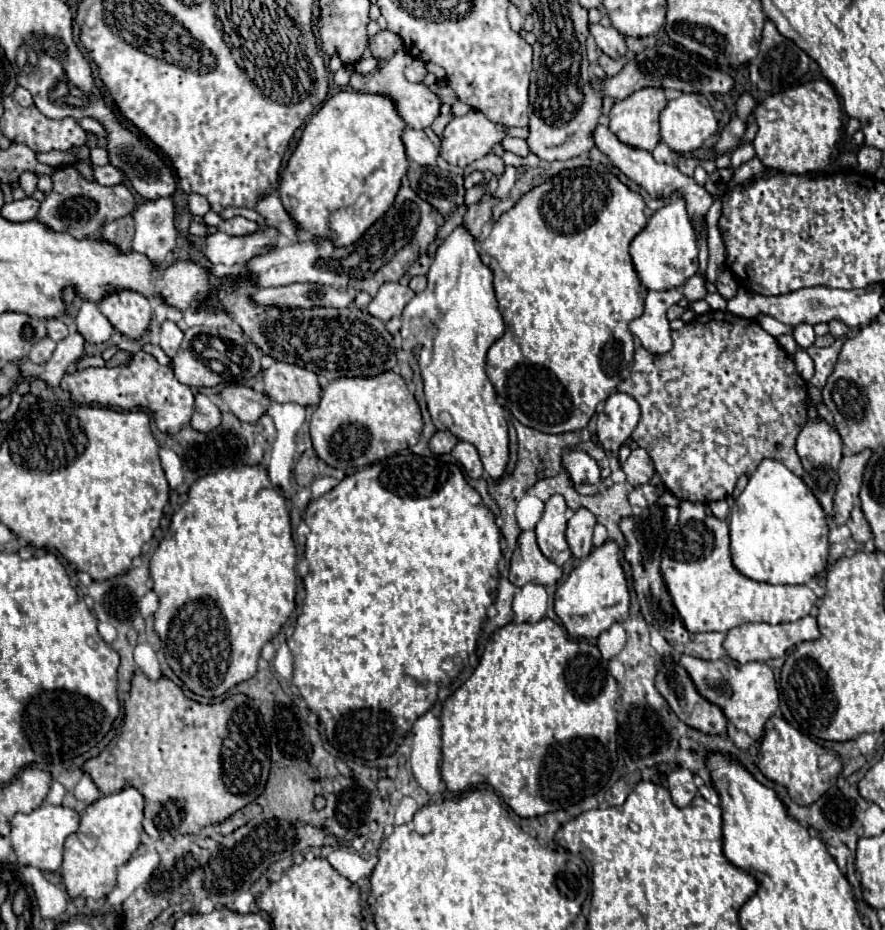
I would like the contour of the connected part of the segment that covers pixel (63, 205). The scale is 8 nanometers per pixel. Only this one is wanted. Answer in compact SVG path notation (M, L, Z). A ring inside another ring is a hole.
M71 165L59 167L51 179L53 179L53 189L47 195L47 199L41 203L37 219L49 225L53 231L67 231L77 239L97 235L105 223L131 215L135 209L135 199L125 185L117 185L117 187L99 185L97 181L85 179Z

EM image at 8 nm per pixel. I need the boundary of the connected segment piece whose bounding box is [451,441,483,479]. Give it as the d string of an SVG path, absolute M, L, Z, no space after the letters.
M459 441L455 445L455 449L451 451L451 455L463 465L463 469L467 471L467 475L471 479L479 479L483 475L483 465L481 465L481 459L479 459L479 453L477 449L471 445L471 443L463 443Z

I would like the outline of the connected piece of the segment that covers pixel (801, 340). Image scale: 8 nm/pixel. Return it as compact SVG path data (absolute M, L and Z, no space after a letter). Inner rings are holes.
M801 323L801 325L797 325L795 327L795 331L793 331L793 337L795 337L795 341L797 341L797 345L799 347L811 347L813 345L813 341L815 341L815 333L813 333L813 325L807 325L807 323Z

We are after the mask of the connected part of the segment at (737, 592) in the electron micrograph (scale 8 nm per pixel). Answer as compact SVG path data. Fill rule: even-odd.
M681 501L679 525L675 529L675 551L665 551L661 571L673 605L691 633L729 631L743 623L787 623L809 615L817 603L807 585L769 585L741 575L729 553L729 525L725 519L705 515L701 503Z

